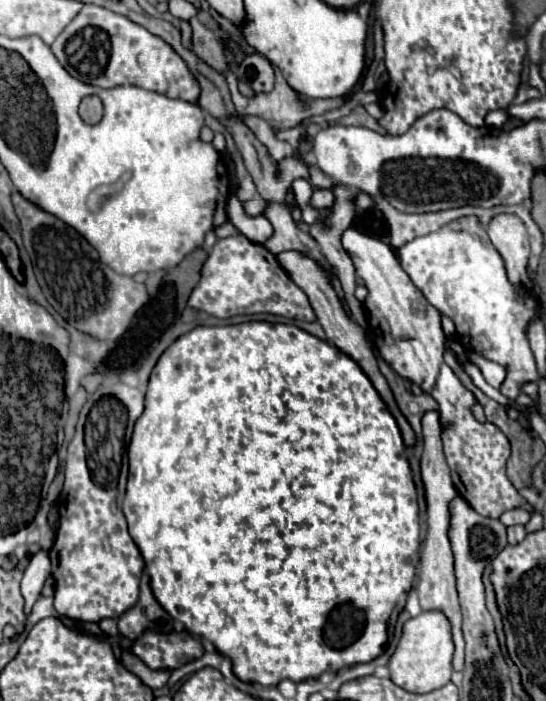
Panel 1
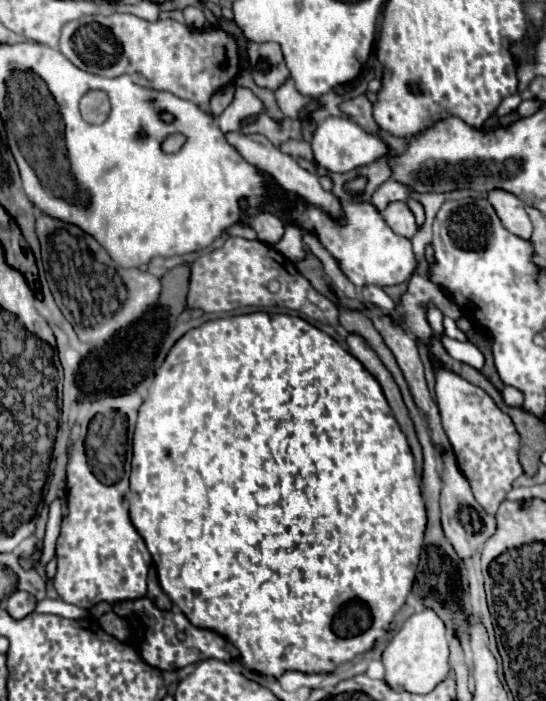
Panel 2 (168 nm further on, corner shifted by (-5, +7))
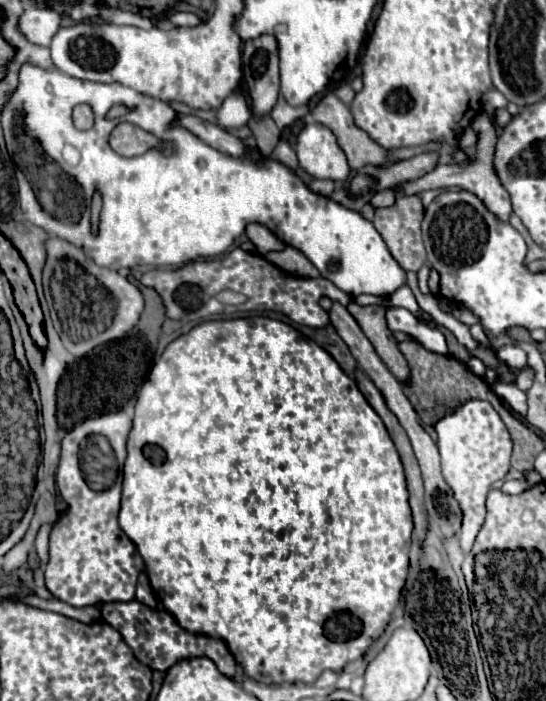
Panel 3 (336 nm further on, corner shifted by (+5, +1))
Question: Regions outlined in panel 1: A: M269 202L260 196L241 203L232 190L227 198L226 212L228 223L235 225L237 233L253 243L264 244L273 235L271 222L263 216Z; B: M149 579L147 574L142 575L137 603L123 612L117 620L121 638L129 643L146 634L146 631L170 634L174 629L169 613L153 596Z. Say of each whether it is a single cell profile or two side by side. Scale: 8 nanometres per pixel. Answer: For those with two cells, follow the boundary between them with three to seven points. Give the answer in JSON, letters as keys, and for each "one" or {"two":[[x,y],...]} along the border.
{"A":{"two":[[242,203],[242,209],[248,216],[262,214]]},"B":"one"}

